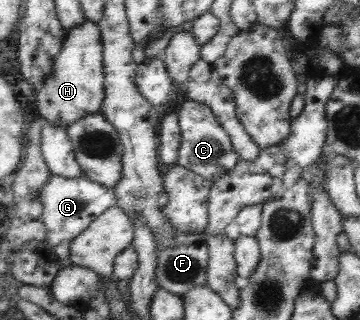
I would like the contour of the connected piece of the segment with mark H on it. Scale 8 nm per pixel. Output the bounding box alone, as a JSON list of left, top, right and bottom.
[36,19,104,126]

